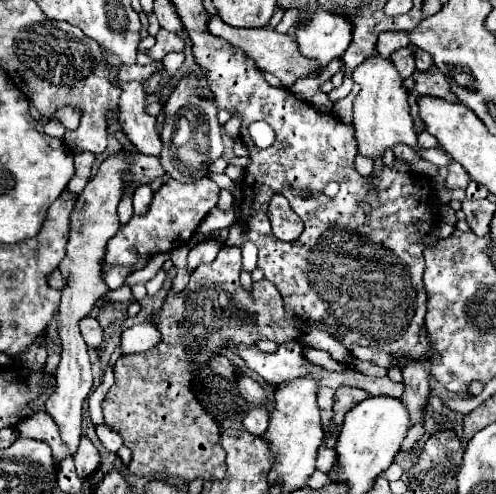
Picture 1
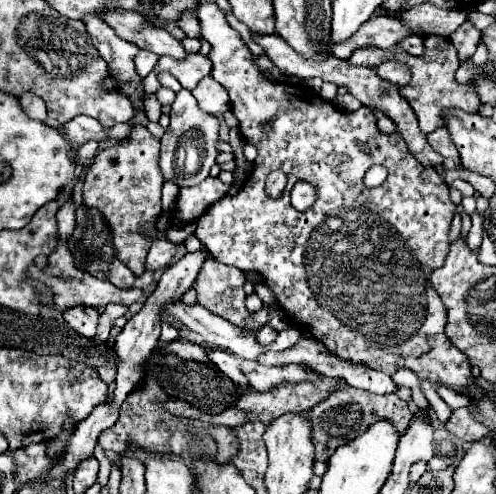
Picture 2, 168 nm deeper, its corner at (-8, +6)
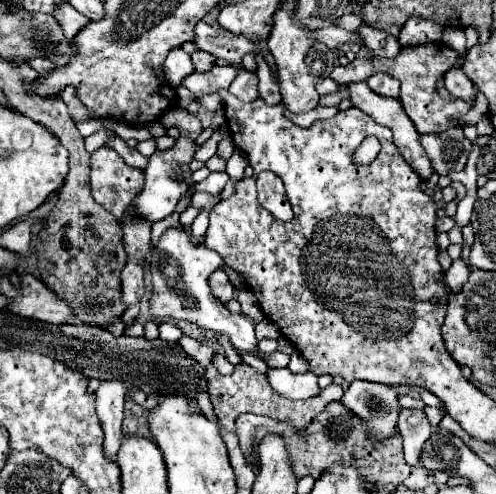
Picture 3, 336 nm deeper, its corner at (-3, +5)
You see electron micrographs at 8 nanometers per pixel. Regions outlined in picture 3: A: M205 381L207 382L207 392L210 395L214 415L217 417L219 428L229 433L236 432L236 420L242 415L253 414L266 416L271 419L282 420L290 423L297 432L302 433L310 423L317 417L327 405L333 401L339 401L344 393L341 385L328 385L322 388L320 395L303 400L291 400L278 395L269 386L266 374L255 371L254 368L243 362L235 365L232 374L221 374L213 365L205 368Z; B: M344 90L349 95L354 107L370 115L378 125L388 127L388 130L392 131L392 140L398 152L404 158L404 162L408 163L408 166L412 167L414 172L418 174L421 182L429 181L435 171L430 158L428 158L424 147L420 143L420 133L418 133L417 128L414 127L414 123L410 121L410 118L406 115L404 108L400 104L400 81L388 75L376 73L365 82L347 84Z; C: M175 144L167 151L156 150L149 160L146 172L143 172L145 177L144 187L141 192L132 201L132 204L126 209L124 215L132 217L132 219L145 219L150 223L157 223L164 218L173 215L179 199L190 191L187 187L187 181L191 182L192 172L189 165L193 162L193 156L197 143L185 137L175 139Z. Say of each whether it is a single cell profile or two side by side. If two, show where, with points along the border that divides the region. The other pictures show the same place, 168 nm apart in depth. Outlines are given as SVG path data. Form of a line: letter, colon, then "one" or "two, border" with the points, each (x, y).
A: one
B: two, border (365, 81), (378, 94), (384, 97), (398, 98)
C: one

